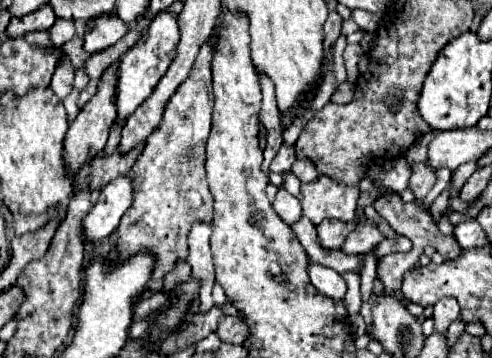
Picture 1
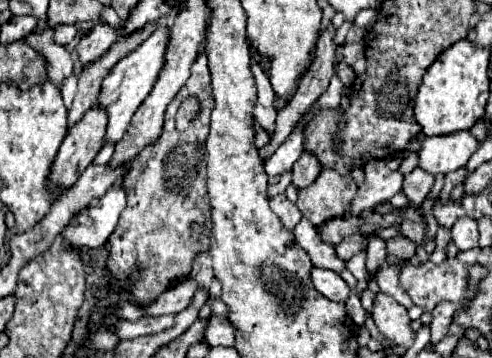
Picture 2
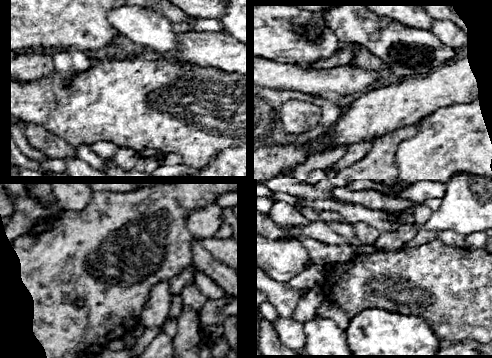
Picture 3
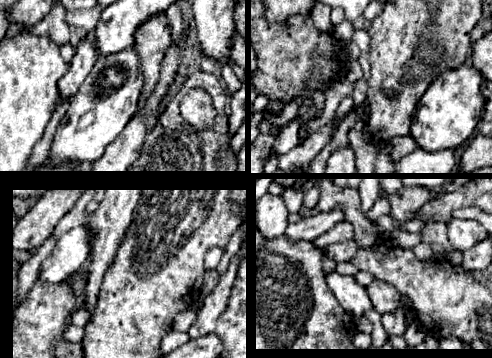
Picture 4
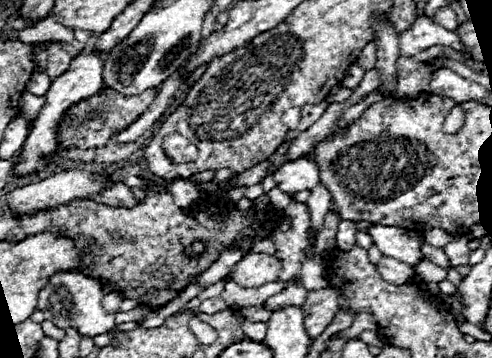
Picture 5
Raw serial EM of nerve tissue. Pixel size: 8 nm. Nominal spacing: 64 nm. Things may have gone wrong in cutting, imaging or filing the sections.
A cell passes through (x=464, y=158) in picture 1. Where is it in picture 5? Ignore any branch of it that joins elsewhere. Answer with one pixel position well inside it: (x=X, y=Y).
(x=288, y=336)

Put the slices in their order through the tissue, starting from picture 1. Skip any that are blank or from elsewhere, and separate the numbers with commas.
1, 2, 3, 4, 5

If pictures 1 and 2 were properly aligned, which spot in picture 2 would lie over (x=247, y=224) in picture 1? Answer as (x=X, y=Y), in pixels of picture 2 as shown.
(x=247, y=224)

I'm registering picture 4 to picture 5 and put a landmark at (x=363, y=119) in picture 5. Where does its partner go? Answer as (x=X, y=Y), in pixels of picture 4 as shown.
(x=230, y=318)

